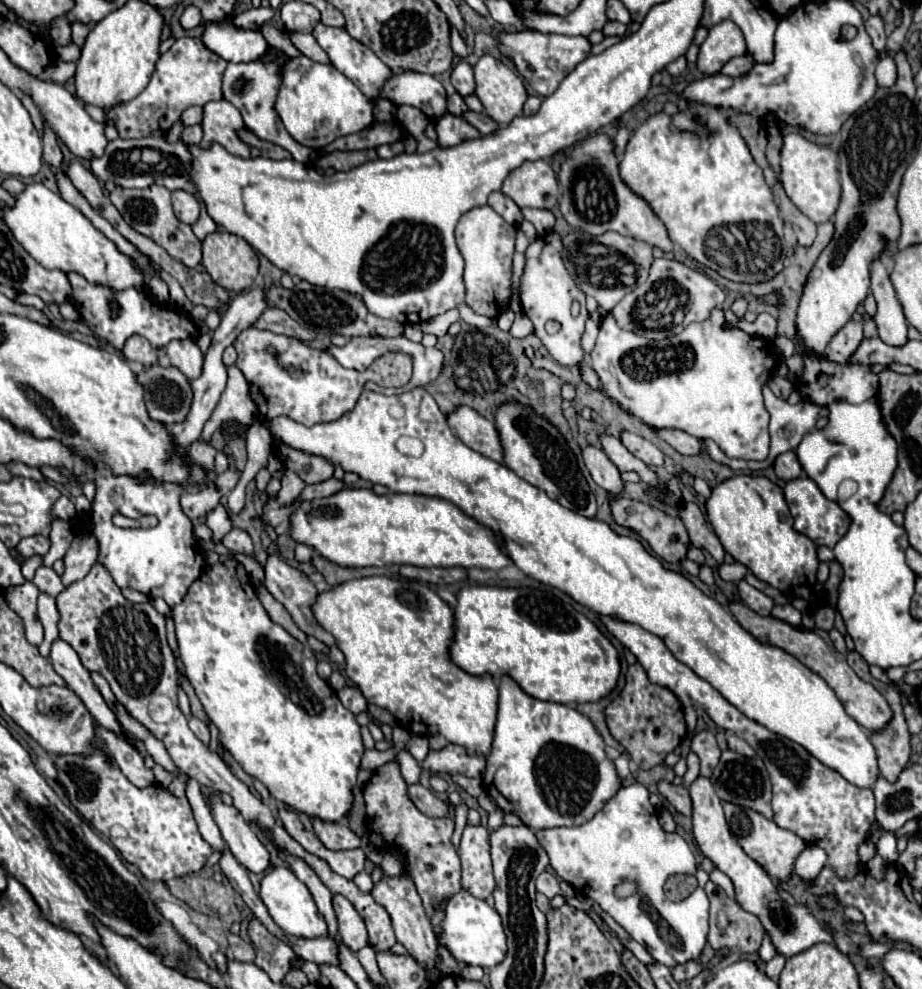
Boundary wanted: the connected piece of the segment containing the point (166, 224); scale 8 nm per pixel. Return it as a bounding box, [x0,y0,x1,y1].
[110,184,202,268]

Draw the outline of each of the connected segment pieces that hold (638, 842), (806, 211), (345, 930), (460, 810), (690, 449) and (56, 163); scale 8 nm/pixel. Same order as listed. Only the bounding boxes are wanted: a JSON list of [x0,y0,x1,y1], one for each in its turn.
[[534,784,708,968],[780,134,840,222],[332,894,368,952],[452,804,468,846],[652,428,702,456],[44,126,64,168]]

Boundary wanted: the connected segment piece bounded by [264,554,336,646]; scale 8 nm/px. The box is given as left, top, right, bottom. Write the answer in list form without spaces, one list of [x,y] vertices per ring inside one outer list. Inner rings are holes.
[[[268,554],[268,560],[266,560],[266,564],[264,564],[264,572],[266,572],[266,588],[270,590],[270,594],[272,594],[278,602],[284,604],[284,608],[290,612],[292,620],[296,622],[296,626],[298,626],[302,632],[306,632],[308,636],[314,636],[314,638],[322,640],[324,644],[328,644],[328,646],[334,646],[334,644],[336,644],[334,636],[332,636],[330,632],[326,632],[326,630],[316,622],[316,618],[314,618],[314,614],[312,614],[312,606],[314,606],[314,602],[316,602],[318,588],[310,582],[310,578],[308,578],[302,570],[292,568],[292,566],[290,566],[286,560],[282,560],[278,554]]]

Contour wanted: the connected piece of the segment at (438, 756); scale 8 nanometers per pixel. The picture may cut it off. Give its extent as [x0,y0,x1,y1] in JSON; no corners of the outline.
[422,744,486,778]

